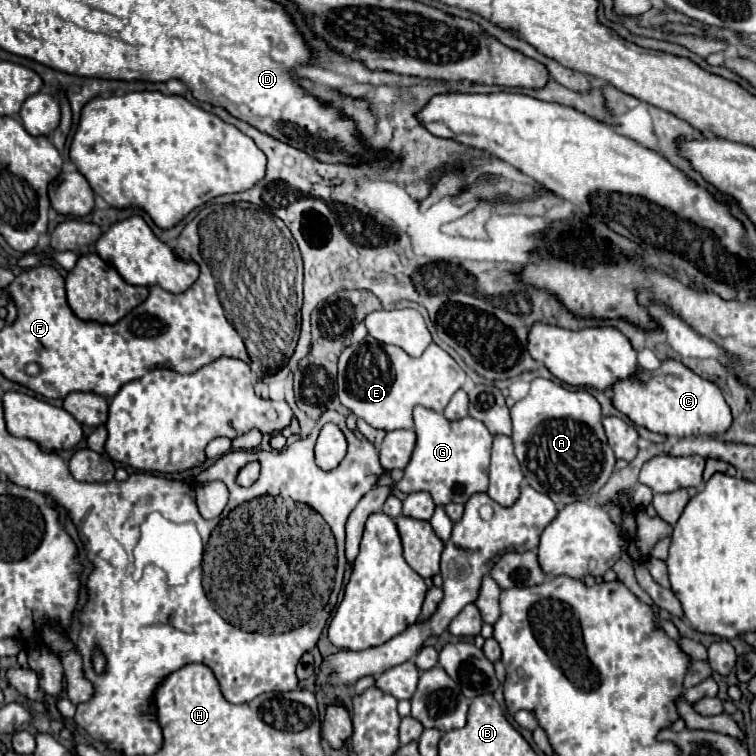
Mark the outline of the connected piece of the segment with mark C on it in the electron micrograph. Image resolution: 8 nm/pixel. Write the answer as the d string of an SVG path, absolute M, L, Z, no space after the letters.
M664 360L656 372L636 372L632 378L612 384L612 406L626 414L636 426L666 436L712 436L732 424L730 408L716 384L700 378L682 362Z

